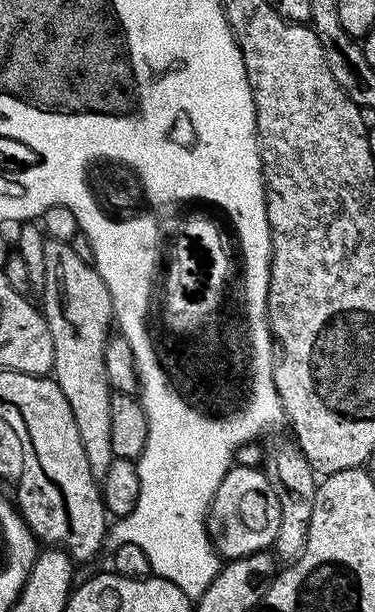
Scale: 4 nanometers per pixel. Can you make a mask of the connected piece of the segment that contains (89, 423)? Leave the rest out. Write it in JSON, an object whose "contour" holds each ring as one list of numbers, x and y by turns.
{"contour":[[47,239,44,270,46,285,40,293,40,300,52,334,52,378,60,386,64,398,68,398,68,406,72,406,72,418,76,418,76,430,80,430,80,443,88,457,88,470,92,470,95,478,101,478,108,474,108,466,112,466,116,458,112,450,112,389,108,374,104,374,104,350,115,323,114,303,97,268,83,262,70,243]]}

